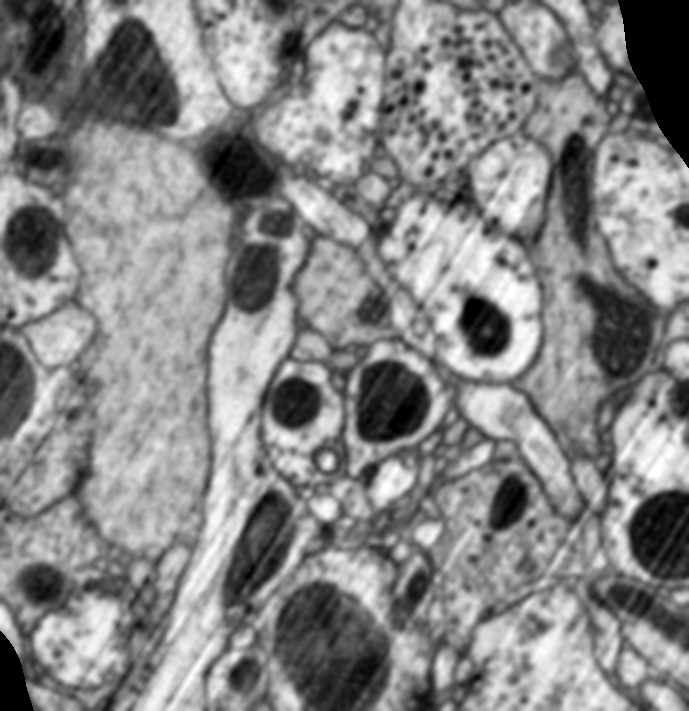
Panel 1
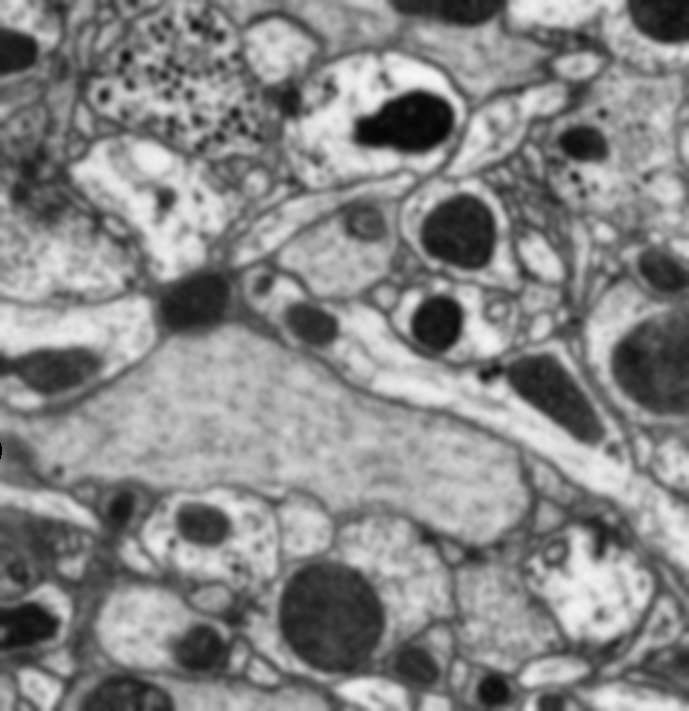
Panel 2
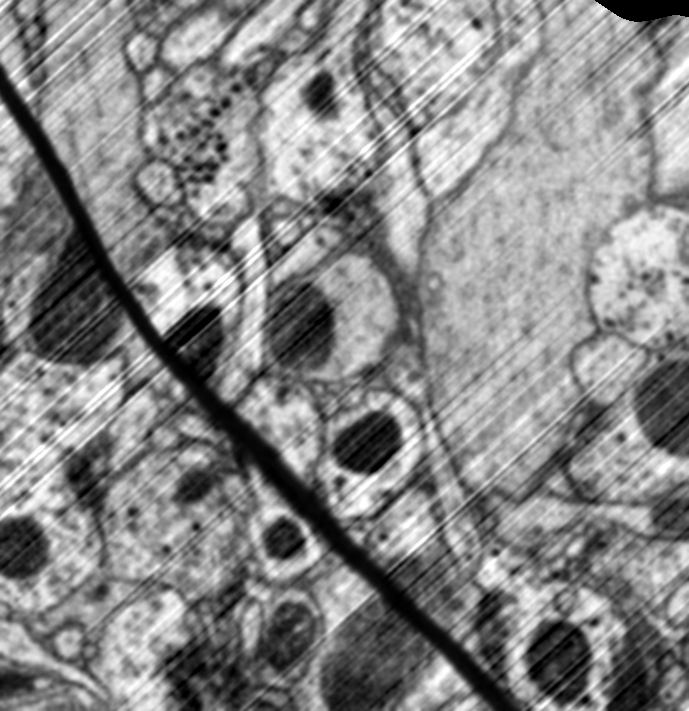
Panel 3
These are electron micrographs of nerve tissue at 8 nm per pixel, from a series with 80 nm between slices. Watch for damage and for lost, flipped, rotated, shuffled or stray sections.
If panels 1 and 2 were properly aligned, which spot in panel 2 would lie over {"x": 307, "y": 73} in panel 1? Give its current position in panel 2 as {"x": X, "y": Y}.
{"x": 119, "y": 214}

